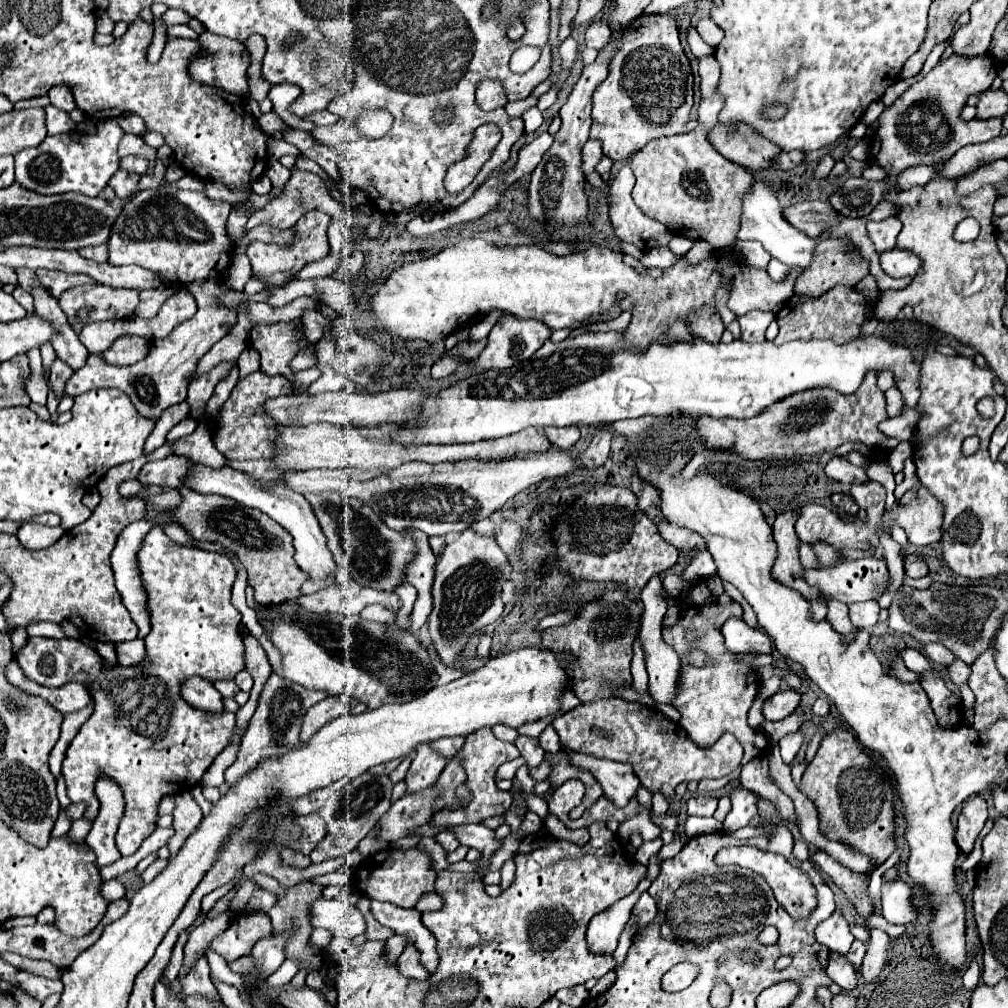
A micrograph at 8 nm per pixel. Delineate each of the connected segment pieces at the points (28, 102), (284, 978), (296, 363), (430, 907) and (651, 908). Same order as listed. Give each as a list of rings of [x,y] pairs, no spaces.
[[[37,97],[37,99],[25,99],[25,101],[17,101],[15,109],[29,109],[29,107],[47,107],[49,105],[49,97]]]
[[[286,959],[281,967],[275,973],[268,977],[267,984],[270,987],[281,987],[290,982],[292,978],[297,974],[298,961],[295,959]]]
[[[310,344],[310,346],[300,351],[295,358],[291,361],[291,369],[297,369],[297,371],[305,370],[317,365],[318,359],[315,349],[315,344]]]
[[[429,893],[429,895],[425,895],[419,903],[417,903],[417,909],[421,911],[421,913],[425,913],[425,911],[437,911],[437,909],[441,909],[443,907],[443,899],[437,895],[437,893]]]
[[[643,893],[641,899],[637,901],[635,909],[633,909],[633,917],[637,919],[637,925],[639,929],[645,927],[649,921],[653,921],[653,917],[657,915],[657,905],[653,901],[653,897],[649,893]]]

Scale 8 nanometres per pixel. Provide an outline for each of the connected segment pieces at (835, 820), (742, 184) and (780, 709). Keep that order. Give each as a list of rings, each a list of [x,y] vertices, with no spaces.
[[[831,731],[821,741],[815,759],[805,769],[799,791],[805,793],[821,817],[821,833],[833,841],[847,839],[859,847],[865,855],[883,863],[895,851],[895,811],[893,811],[893,791],[895,779],[883,761],[877,763],[867,749],[855,739],[853,731]]]
[[[713,55],[699,57],[699,75],[701,75],[701,93],[703,93],[703,101],[698,108],[699,125],[683,135],[653,139],[631,157],[631,169],[637,179],[633,187],[633,201],[649,219],[663,223],[667,229],[673,229],[675,235],[689,239],[703,239],[709,241],[715,249],[721,249],[735,241],[735,235],[741,225],[743,197],[751,191],[753,177],[745,167],[735,165],[727,161],[723,155],[719,155],[719,151],[715,151],[715,147],[709,141],[709,133],[715,127],[717,113],[721,109],[721,97],[717,97],[715,91],[715,85],[719,81],[719,65]]]
[[[795,689],[779,691],[779,693],[775,693],[771,699],[765,701],[765,705],[763,705],[763,715],[765,715],[765,719],[781,721],[781,719],[789,717],[789,715],[797,709],[799,701],[801,701],[801,695],[799,695]]]

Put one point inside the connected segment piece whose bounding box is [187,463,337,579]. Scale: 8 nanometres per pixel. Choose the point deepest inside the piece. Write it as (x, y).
(291, 510)

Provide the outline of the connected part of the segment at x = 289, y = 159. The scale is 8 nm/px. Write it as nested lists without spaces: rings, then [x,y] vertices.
[[[293,155],[281,157],[281,163],[291,169],[291,179],[289,179],[289,183],[285,185],[285,191],[281,193],[281,197],[271,199],[263,209],[255,211],[255,213],[249,217],[249,221],[247,221],[247,225],[245,225],[245,231],[249,231],[249,229],[253,229],[253,227],[257,227],[257,225],[262,223],[267,223],[275,229],[289,229],[295,225],[297,217],[299,217],[301,213],[305,213],[307,209],[325,209],[325,213],[329,213],[331,217],[339,217],[339,215],[343,213],[343,205],[339,205],[339,203],[331,197],[331,193],[329,193],[329,189],[325,187],[323,179],[317,177],[317,175],[313,175],[313,173],[309,173],[309,171],[297,171],[297,169],[295,169],[295,159],[297,159],[297,157],[293,157]]]

